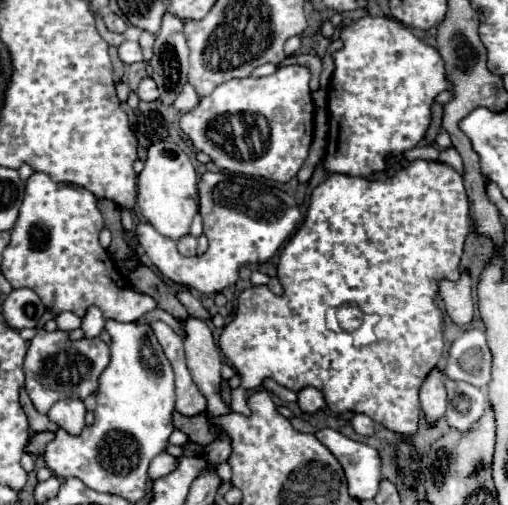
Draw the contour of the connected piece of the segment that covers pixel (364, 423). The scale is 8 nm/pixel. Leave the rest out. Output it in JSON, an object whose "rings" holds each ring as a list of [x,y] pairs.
{"rings":[[[354,414],[350,420],[352,428],[360,436],[372,436],[374,434],[374,422],[366,414]]]}

